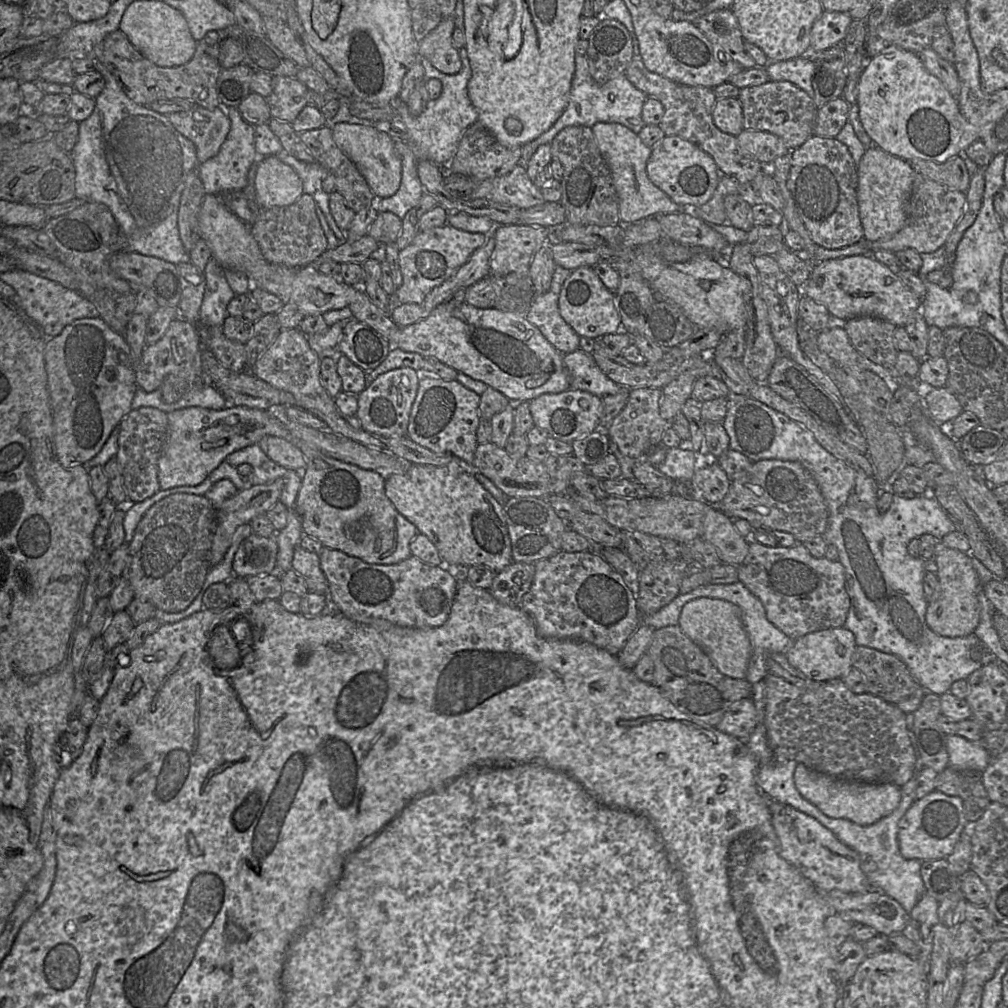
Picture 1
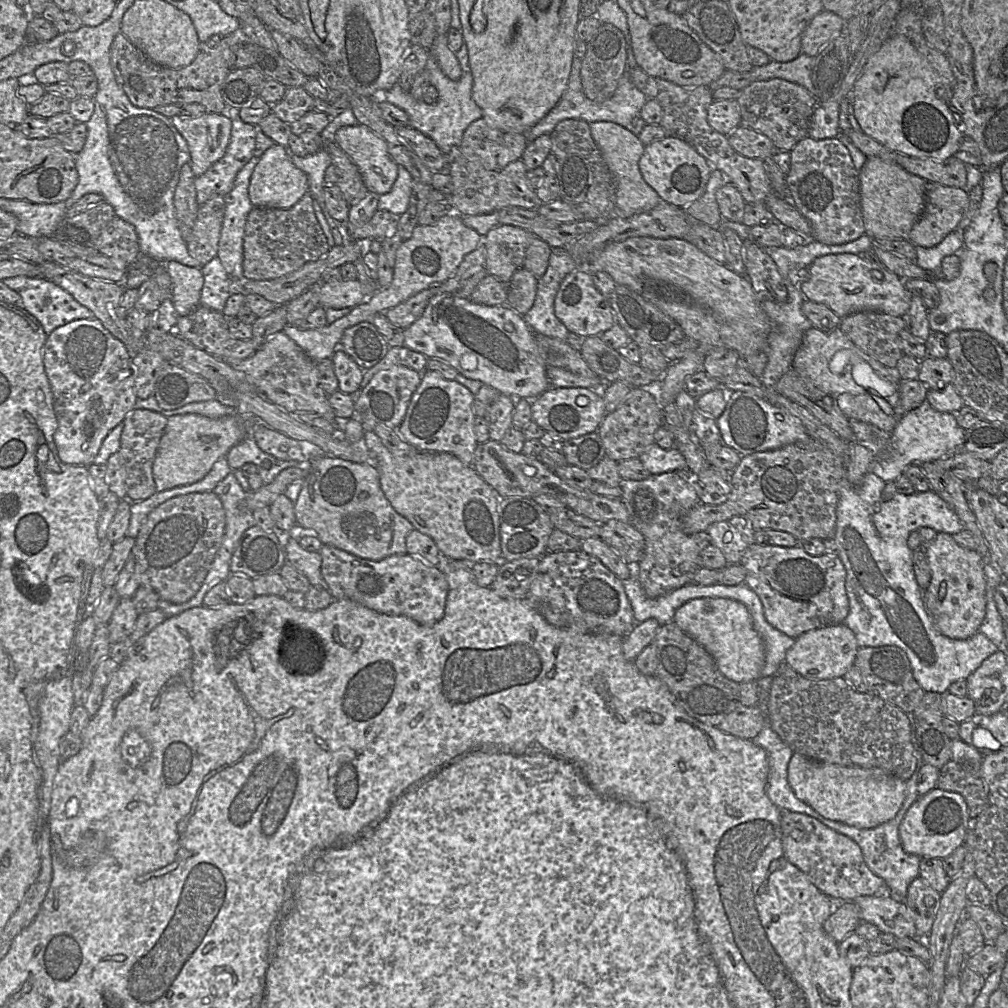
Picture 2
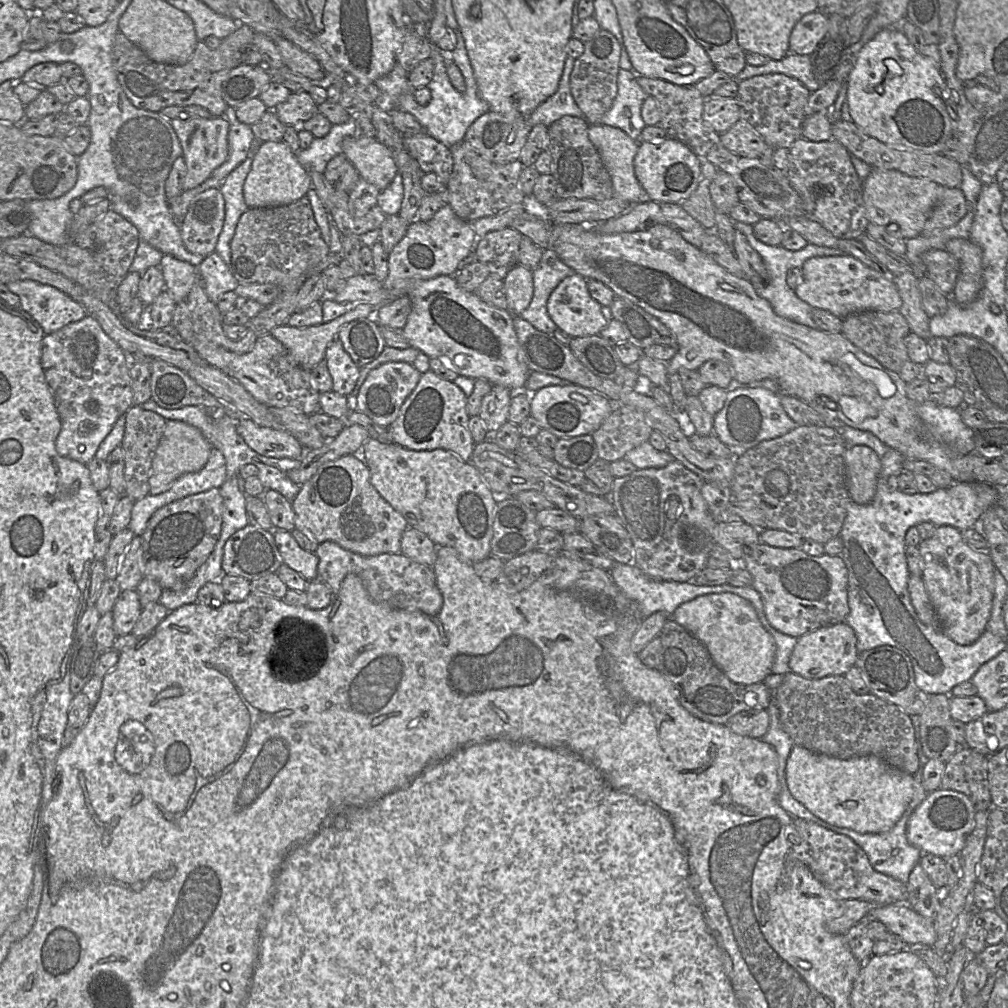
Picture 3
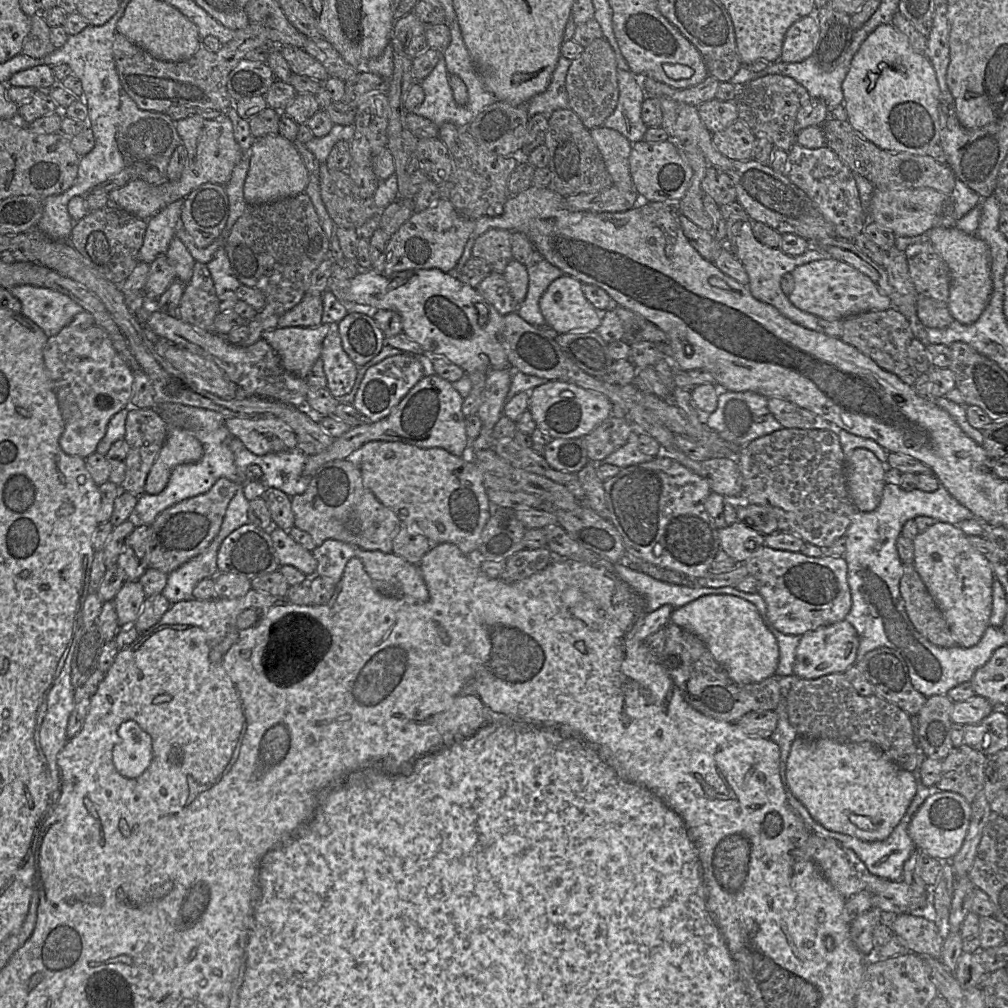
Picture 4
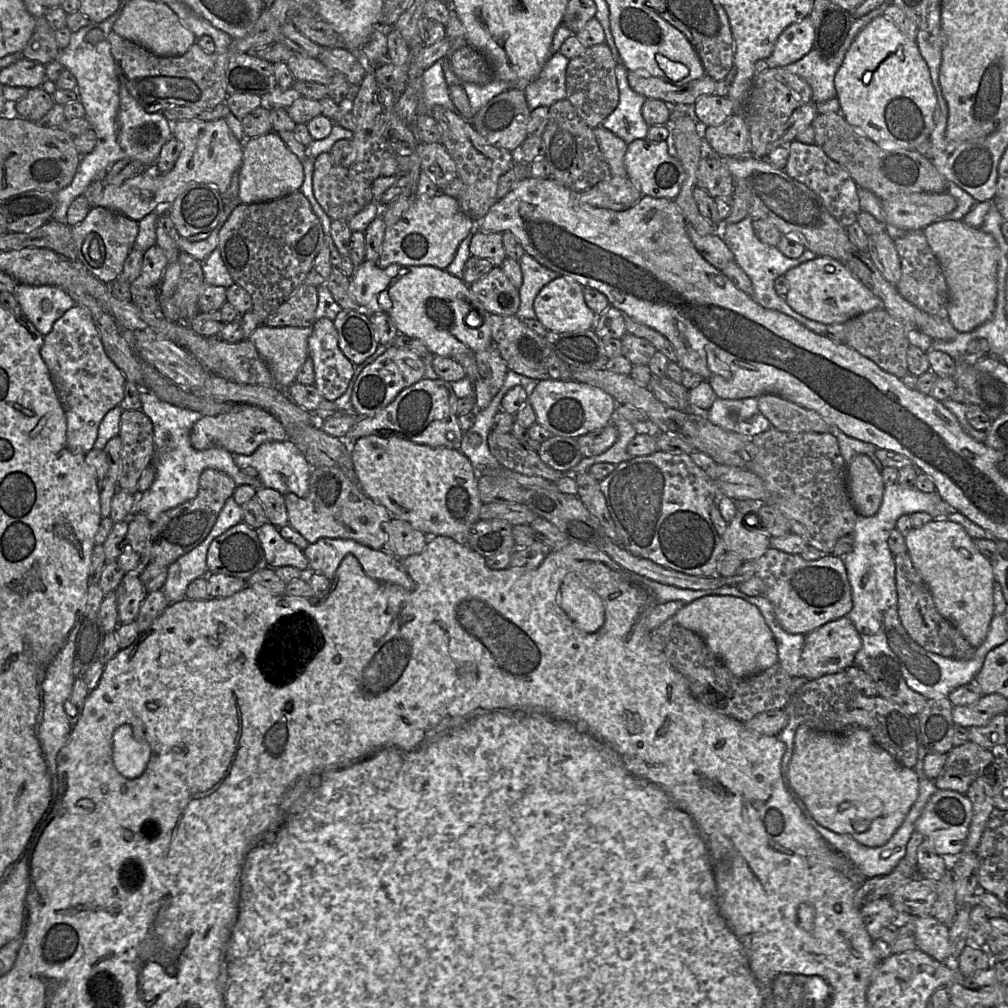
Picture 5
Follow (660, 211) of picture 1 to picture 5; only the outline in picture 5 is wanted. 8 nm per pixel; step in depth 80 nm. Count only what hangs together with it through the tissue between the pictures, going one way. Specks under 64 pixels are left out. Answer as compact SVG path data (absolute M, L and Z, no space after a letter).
M601 125L593 128L599 148L608 163L612 176L627 176L624 166L624 155L628 145L611 131Z

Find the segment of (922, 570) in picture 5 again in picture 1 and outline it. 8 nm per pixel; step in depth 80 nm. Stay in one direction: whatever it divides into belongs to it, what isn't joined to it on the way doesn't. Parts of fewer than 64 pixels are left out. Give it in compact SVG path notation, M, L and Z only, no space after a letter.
M940 541L935 546L933 561L939 589L927 604L926 624L944 637L965 637L974 632L980 620L980 605L977 599L980 579L971 562L972 555L948 548Z

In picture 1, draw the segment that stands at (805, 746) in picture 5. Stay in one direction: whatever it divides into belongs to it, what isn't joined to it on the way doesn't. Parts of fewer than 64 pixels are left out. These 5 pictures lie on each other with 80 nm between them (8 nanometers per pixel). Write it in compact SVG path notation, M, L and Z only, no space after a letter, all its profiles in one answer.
M798 763L794 771L794 783L806 800L831 818L843 818L861 826L868 826L890 815L901 800L901 787L885 782L843 780L812 770Z

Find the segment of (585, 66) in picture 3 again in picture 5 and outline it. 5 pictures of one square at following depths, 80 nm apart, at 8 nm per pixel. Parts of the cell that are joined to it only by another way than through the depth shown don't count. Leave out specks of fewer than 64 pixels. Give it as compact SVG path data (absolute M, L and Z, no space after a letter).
M606 43L588 47L581 56L569 61L566 70L566 99L590 128L600 126L618 105L616 66L617 62Z

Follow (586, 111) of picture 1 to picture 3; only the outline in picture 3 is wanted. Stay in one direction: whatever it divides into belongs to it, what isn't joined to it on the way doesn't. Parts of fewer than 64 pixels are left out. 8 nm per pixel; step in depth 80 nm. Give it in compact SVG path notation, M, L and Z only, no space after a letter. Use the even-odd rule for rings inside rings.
M571 57L566 59L556 92L538 105L536 109L525 118L529 126L543 124L548 127L554 121L565 115L583 118L583 113L576 105L570 89L570 77L575 60L576 59ZM619 70L617 95L611 108L600 118L599 124L610 125L624 131L638 142L646 126L641 117L641 106L649 96L637 82L634 71Z

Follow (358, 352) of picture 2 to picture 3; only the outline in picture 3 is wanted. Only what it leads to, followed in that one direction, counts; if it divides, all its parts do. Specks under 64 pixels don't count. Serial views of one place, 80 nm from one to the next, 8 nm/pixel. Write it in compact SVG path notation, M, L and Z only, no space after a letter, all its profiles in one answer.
M369 318L344 324L339 330L338 339L358 367L374 361L387 346L380 325Z

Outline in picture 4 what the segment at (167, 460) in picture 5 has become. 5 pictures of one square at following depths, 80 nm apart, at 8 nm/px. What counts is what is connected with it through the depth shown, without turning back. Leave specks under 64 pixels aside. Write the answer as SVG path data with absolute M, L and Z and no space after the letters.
M159 403L156 411L167 428L181 427L191 431L202 444L203 456L198 462L176 466L172 470L166 487L160 493L143 493L138 496L136 506L128 518L135 527L150 526L163 510L187 498L206 493L220 478L227 478L240 486L247 481L245 475L239 472L235 465L234 454L230 448L232 436L224 425L226 418L223 415L213 410L177 403Z

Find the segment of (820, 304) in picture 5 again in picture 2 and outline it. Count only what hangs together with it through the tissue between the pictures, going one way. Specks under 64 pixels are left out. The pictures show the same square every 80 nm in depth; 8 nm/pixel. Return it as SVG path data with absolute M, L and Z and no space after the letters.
M824 255L816 258L808 271L809 278L798 287L804 299L826 305L840 318L861 311L902 317L910 308L912 293L904 286L903 279L863 255Z

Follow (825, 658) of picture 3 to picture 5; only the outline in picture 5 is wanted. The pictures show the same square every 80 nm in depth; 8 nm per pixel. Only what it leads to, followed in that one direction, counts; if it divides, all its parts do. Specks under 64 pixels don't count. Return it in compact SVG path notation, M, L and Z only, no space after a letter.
M848 616L827 622L805 635L800 659L801 677L812 680L825 674L845 671L861 648L861 638Z

